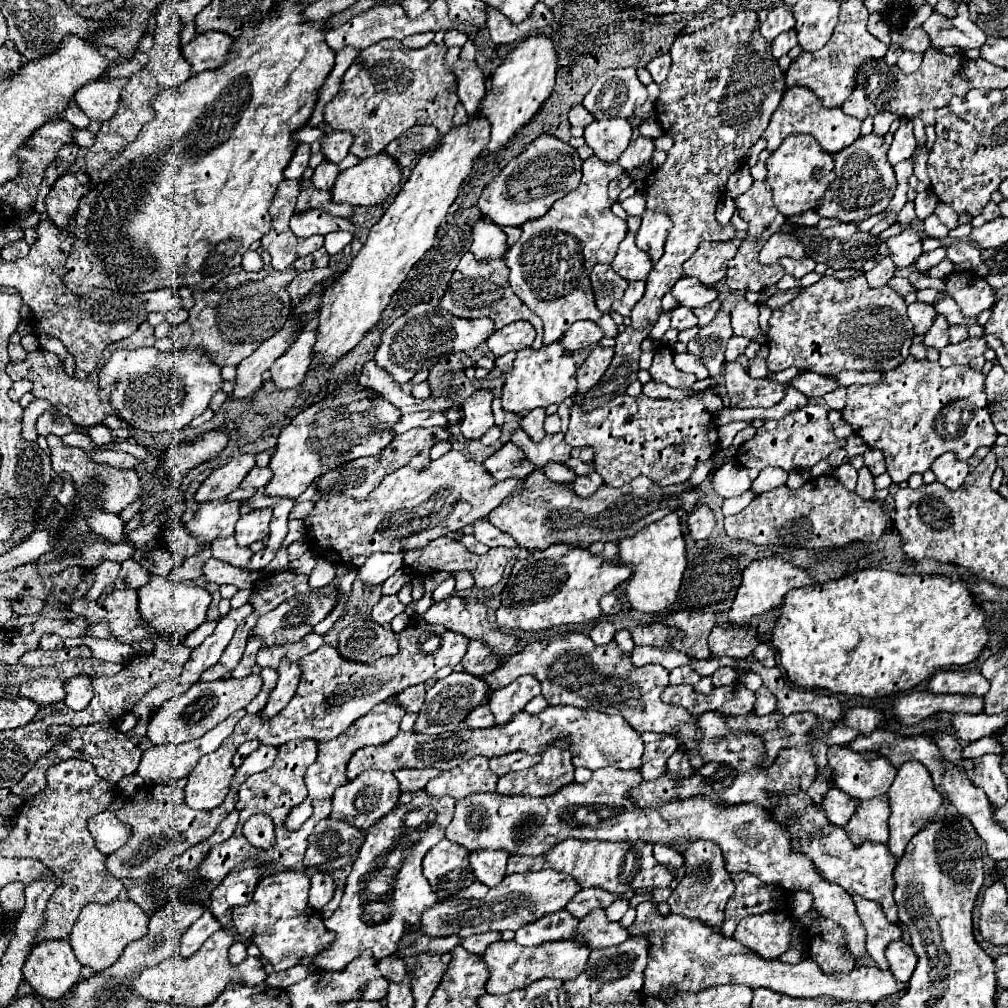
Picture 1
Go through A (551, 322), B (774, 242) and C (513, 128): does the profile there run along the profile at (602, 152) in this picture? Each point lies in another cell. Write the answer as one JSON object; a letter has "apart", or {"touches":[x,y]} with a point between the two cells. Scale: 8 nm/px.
{"A":{"touches":[604,162]},"B":"apart","C":"apart"}

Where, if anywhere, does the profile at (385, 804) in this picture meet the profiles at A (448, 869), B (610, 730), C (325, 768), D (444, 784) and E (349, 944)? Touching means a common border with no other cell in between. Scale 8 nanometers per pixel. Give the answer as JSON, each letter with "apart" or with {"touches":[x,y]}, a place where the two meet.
{"A":"apart","B":{"touches":[370,770]},"C":{"touches":[338,788]},"D":"apart","E":{"touches":[387,813]}}

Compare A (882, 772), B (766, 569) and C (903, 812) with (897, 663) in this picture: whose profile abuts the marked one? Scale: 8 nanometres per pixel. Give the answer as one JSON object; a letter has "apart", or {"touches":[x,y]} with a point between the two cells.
{"A":"apart","B":{"touches":[794,588]},"C":"apart"}

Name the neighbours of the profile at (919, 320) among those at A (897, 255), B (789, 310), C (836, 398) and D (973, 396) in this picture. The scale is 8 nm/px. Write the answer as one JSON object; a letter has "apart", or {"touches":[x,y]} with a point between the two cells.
{"A":"apart","B":{"touches":[910,320]},"C":"apart","D":"apart"}

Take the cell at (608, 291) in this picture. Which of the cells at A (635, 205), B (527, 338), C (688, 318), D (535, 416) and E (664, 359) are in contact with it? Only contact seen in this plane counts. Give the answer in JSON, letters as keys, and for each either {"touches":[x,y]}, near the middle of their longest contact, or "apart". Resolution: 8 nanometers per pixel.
{"A":"apart","B":"apart","C":"apart","D":"apart","E":"apart"}

